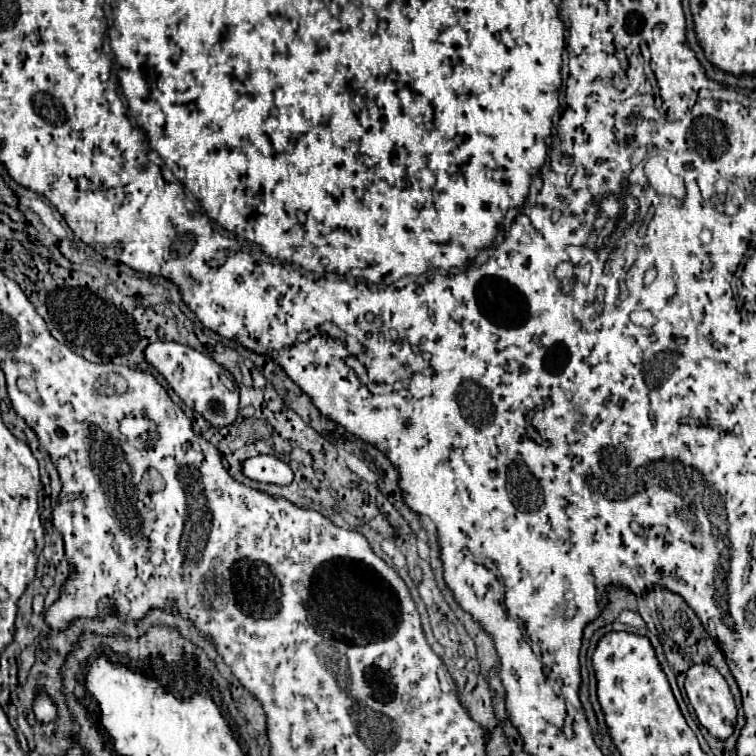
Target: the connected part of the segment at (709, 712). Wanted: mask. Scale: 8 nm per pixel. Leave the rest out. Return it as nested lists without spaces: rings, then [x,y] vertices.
[[[692,666],[686,674],[686,694],[700,724],[716,738],[724,740],[736,724],[736,704],[732,692],[714,666]]]

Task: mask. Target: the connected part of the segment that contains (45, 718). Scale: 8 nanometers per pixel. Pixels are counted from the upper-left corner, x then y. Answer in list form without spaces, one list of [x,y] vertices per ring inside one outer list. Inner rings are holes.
[[[46,692],[36,694],[36,698],[32,702],[32,710],[34,710],[34,716],[40,724],[50,724],[50,722],[58,720],[58,708]]]

